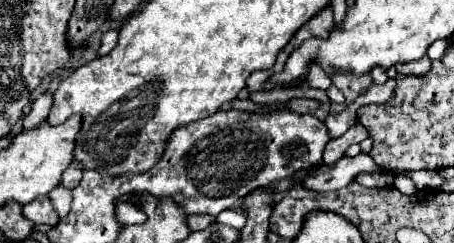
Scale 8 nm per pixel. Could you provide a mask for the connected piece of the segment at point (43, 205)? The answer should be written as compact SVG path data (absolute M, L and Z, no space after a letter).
M41 195L39 199L27 203L27 207L23 207L23 215L35 225L41 225L41 223L57 225L59 223L57 211L53 209L53 205L49 201L49 195Z

